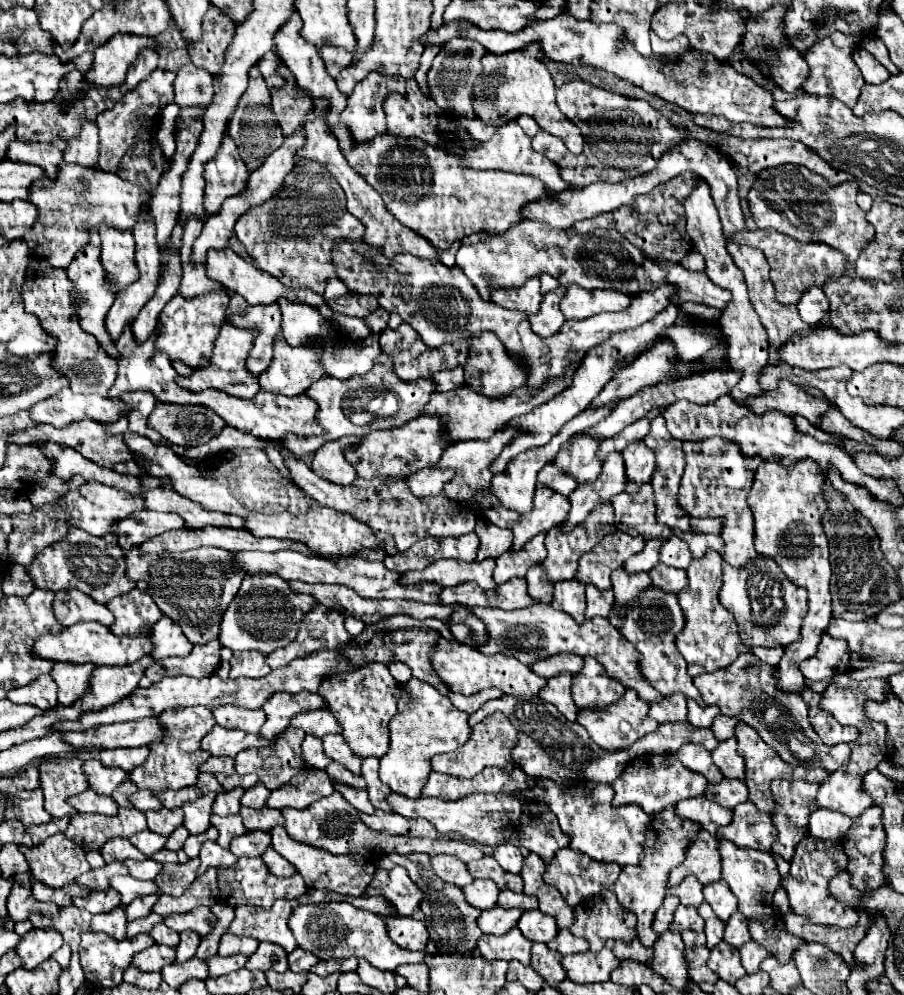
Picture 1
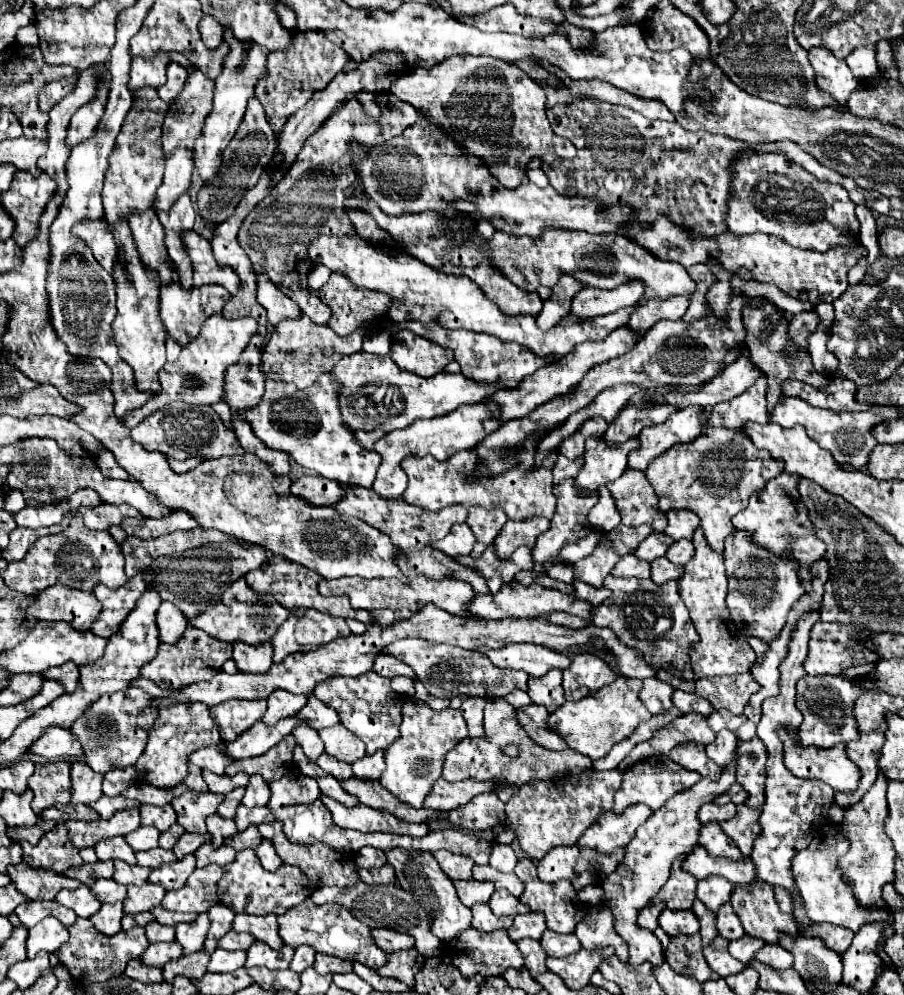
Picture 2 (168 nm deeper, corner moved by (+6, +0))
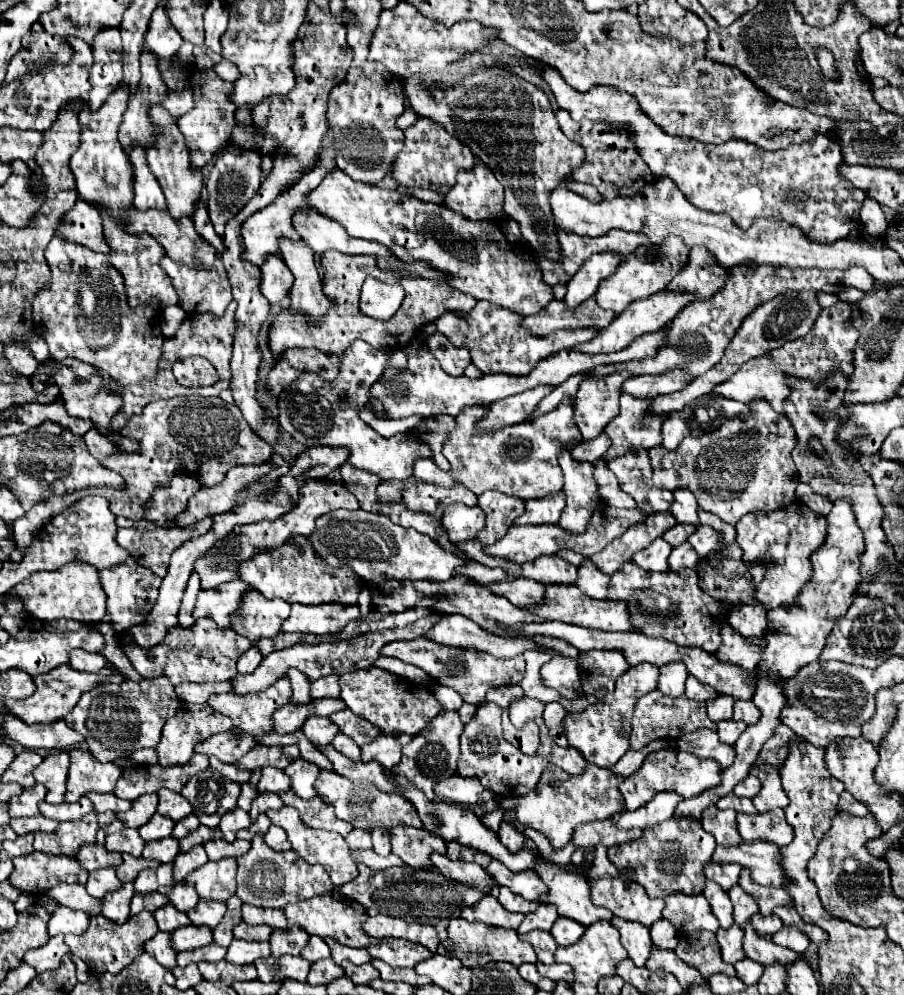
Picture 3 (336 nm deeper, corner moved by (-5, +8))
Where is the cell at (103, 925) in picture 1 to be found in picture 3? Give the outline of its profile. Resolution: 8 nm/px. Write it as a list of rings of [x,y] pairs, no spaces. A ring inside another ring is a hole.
[[[127,882],[121,890],[103,896],[103,916],[113,920],[115,924],[125,924],[129,920],[129,904],[133,898],[133,882]]]

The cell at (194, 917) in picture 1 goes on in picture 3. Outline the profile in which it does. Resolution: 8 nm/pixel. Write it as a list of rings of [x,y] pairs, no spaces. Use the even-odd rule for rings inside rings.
[[[183,882],[175,884],[173,888],[163,888],[161,890],[169,900],[171,904],[177,908],[177,910],[183,910],[183,912],[189,912],[197,906],[199,898],[197,898],[197,892],[193,890],[193,886],[187,886]]]

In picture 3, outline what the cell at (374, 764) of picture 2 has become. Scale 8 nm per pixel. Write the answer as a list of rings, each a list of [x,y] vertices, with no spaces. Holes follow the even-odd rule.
[[[379,734],[375,742],[361,748],[361,760],[375,760],[391,770],[401,760],[401,748],[411,740],[409,734]]]

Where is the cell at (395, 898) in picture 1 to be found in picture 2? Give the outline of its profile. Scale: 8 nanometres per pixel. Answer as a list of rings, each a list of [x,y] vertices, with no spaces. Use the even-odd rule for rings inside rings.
[[[388,864],[380,866],[380,868],[356,868],[356,872],[358,872],[360,880],[366,884],[392,884],[392,882],[396,882],[396,876]]]

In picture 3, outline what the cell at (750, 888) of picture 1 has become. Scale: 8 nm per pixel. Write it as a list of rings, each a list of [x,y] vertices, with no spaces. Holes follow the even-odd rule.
[[[709,806],[703,814],[703,828],[715,836],[717,844],[721,846],[739,846],[741,836],[735,824],[735,810],[719,810],[717,806]]]

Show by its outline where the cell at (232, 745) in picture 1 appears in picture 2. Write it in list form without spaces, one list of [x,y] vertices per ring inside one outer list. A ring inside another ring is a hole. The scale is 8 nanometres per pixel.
[[[296,716],[282,718],[282,720],[278,720],[276,724],[270,724],[270,726],[264,724],[264,722],[256,722],[254,728],[250,728],[238,740],[228,742],[226,750],[230,750],[230,754],[234,754],[236,760],[260,756],[260,754],[268,752],[274,744],[278,744],[286,734],[290,734],[292,728],[298,726],[298,724],[302,724],[302,720],[296,718]]]

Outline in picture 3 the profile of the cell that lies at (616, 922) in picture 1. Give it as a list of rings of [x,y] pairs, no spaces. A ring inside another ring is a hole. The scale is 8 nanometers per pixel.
[[[611,918],[613,926],[617,926],[619,934],[621,934],[621,944],[627,948],[629,958],[637,964],[637,966],[645,966],[645,960],[649,958],[651,952],[651,936],[649,936],[649,928],[641,926],[639,922],[631,922],[625,918]]]

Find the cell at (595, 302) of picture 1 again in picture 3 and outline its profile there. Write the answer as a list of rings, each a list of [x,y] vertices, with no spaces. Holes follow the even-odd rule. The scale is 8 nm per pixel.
[[[671,236],[671,238],[667,238],[667,242],[663,242],[659,246],[659,260],[649,262],[649,260],[643,260],[639,254],[641,254],[641,248],[637,250],[637,254],[631,254],[625,262],[621,262],[621,266],[617,266],[615,274],[601,280],[597,294],[595,294],[597,304],[601,308],[613,310],[615,314],[621,314],[633,300],[647,298],[655,292],[661,292],[671,282],[671,278],[681,270],[681,266],[685,266],[687,256],[689,256],[689,248],[683,244],[681,238]]]

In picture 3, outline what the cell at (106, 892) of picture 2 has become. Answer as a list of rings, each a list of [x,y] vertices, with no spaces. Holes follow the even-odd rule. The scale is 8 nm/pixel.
[[[103,868],[97,872],[89,872],[89,880],[85,886],[89,894],[93,894],[95,898],[103,898],[109,890],[119,890],[123,882],[117,878],[115,868]]]

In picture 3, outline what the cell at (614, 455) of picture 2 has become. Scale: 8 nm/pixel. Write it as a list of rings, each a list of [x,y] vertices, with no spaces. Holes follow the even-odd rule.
[[[629,394],[621,396],[621,412],[605,426],[605,434],[613,442],[603,456],[605,462],[625,454],[631,448],[651,450],[661,444],[663,416],[649,414],[649,404],[651,400],[637,400]]]

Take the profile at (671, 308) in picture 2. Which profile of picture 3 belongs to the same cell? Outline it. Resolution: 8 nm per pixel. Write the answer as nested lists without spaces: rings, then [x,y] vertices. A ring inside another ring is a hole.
[[[693,246],[689,254],[689,262],[679,270],[679,274],[665,288],[667,292],[685,292],[695,294],[695,298],[705,300],[725,284],[727,270],[721,268],[713,254],[709,254],[703,246]]]

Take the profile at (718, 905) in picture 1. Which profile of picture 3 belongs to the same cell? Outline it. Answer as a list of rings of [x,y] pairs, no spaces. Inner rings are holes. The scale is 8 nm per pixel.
[[[709,862],[705,866],[705,878],[717,882],[725,892],[729,892],[739,882],[739,872],[741,872],[741,866],[737,866],[737,864]]]

